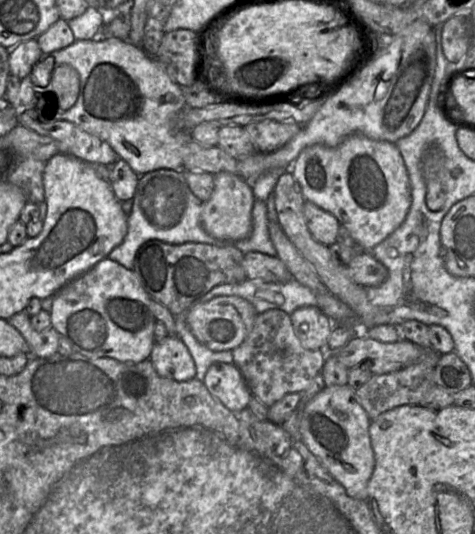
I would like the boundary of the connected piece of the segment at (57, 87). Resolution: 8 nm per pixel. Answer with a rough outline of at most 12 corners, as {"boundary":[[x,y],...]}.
{"boundary":[[70,65],[56,66],[38,93],[55,94],[62,110],[77,101],[80,76]]}

